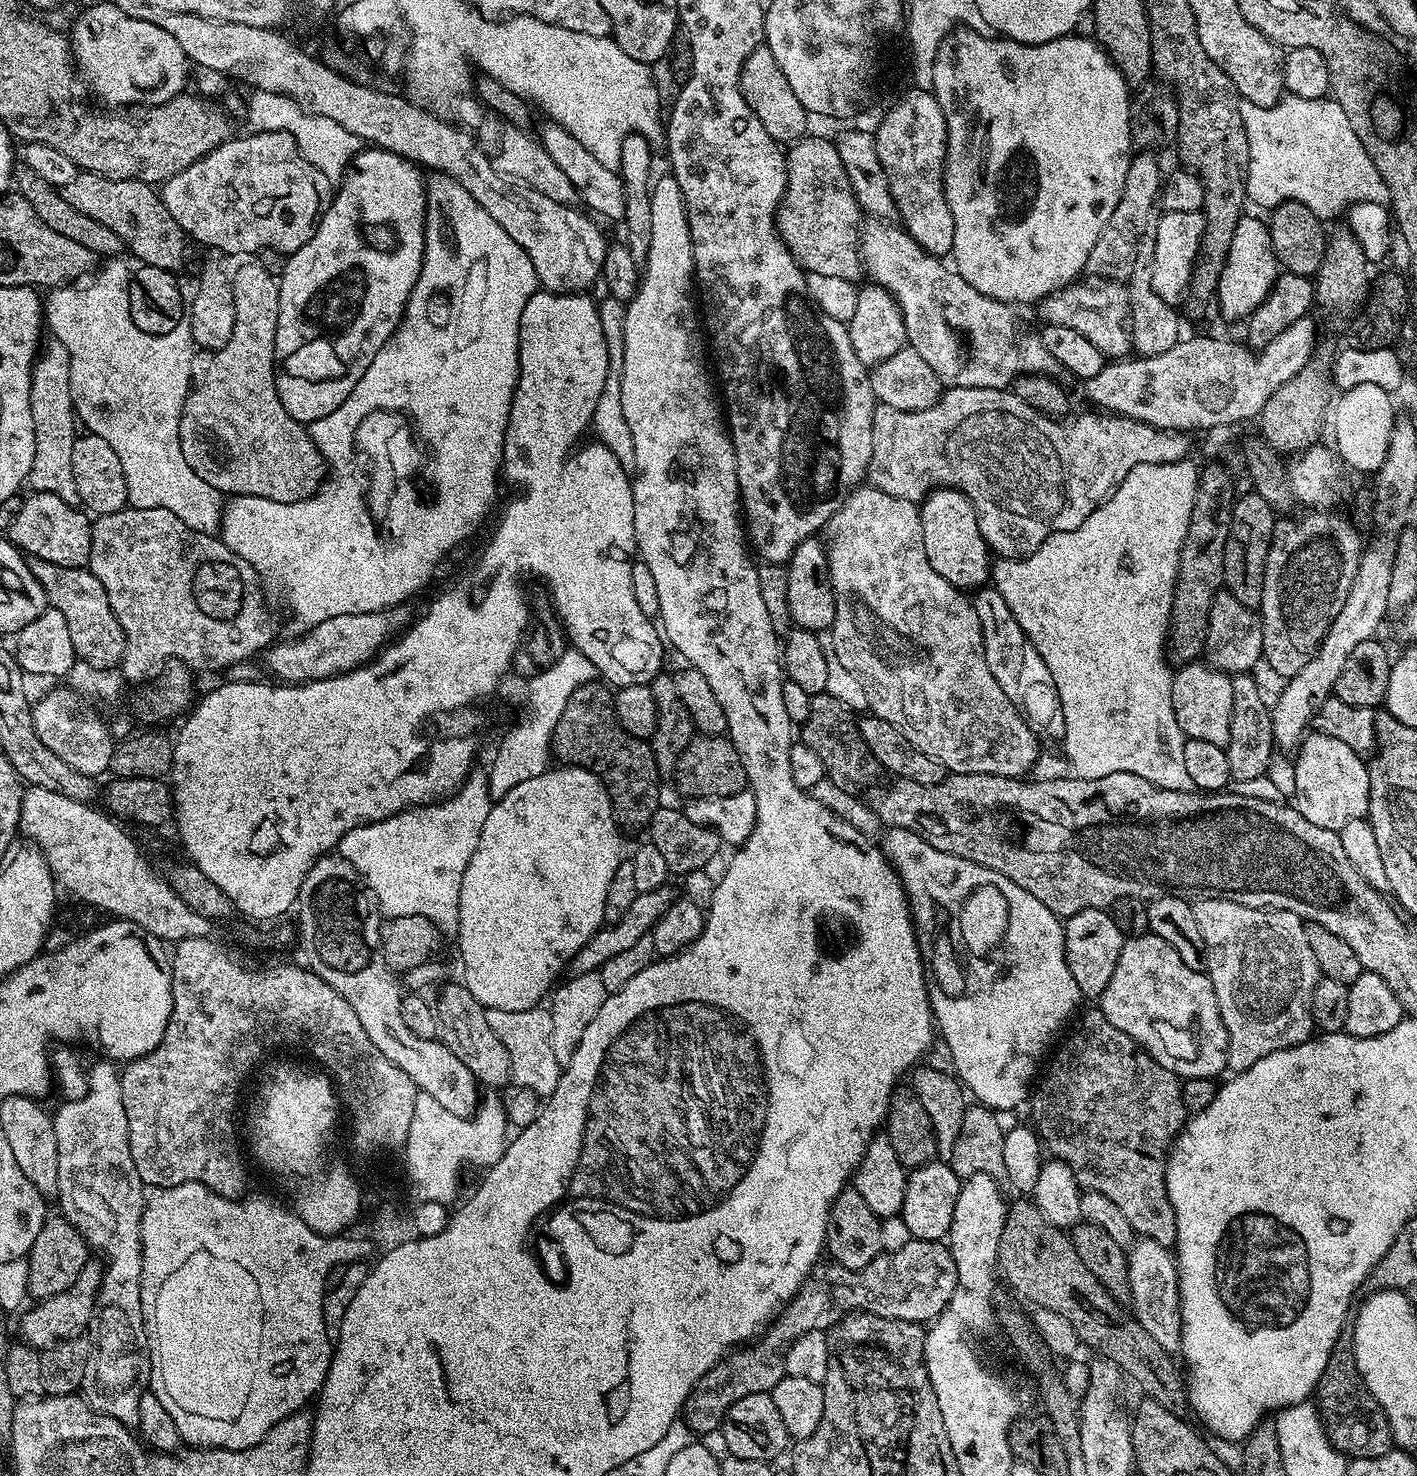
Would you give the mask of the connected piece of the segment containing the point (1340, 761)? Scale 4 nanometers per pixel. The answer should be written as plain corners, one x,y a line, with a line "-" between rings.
1316,730
1309,733
1299,745
1298,758
1294,760
1295,794
1292,797
1294,806
1310,823
1320,828
1339,831
1347,822
1363,819
1369,810
1369,770
1361,753
1350,749
1350,746
1329,735

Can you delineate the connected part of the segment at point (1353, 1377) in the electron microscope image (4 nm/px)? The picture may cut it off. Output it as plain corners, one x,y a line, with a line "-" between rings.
1351,1331
1341,1332
1338,1342
1334,1342
1334,1350
1330,1350
1326,1370
1322,1370
1322,1378
1316,1383
1314,1403
1320,1411
1320,1421
1328,1440
1345,1458
1382,1458
1382,1454
1393,1451
1390,1422
1382,1406
1378,1406
1374,1394
1370,1394
1370,1390
1362,1382
1356,1356
1352,1352

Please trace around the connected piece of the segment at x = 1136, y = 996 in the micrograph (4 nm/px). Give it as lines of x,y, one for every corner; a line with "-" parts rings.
1151,934
1143,935
1129,935
1125,939
1118,966
1114,966
1110,982
1106,983
1104,992
1098,997
1098,1011
1175,1076
1184,1080
1219,1077
1219,1072
1228,1068
1228,1035
1218,1010
1212,979
1207,972
1190,970
1190,966
1178,958
1170,942
1162,942
1162,938

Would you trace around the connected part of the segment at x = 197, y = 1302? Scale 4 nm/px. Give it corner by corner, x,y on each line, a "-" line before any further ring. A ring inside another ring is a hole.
188,1182
180,1183
178,1186
166,1187
155,1189
145,1201
143,1222
140,1224
140,1238
143,1242
142,1248
142,1268
148,1268
148,1276
160,1276
160,1280
164,1280
164,1288
160,1288
160,1300
153,1299
153,1296
145,1296
143,1302
143,1314
144,1316
153,1316
156,1319
156,1324
160,1328
160,1342
162,1342
162,1348
158,1348
158,1354
163,1357
163,1362
180,1362
180,1354
184,1356
184,1374
190,1374
190,1390
202,1390
202,1392
196,1392
197,1394
206,1394
210,1398
210,1414
206,1414
207,1419
203,1419
203,1430
206,1432
203,1435
195,1435
191,1441
191,1445
199,1447
210,1448
229,1448
230,1450
242,1450
243,1448
249,1448
254,1446
258,1442
262,1442
262,1438
266,1435
272,1427
278,1421
284,1420
287,1416
292,1416
295,1412
301,1411
305,1407
304,1404
308,1399
311,1401
313,1397
319,1393
320,1388
324,1384
326,1374
330,1370
332,1365
332,1357
334,1355
334,1340
330,1335
328,1337
328,1324
324,1321
324,1283
328,1280
328,1271
332,1270
336,1266
336,1248
332,1248
332,1244
328,1244
328,1236
322,1236
319,1232
315,1232
310,1226
306,1226
300,1216
297,1216
295,1212
291,1210
291,1201
283,1198
284,1200
276,1200
275,1196
268,1194
264,1197
244,1196
240,1199
229,1196
223,1196
220,1193
214,1191
212,1188
205,1186
204,1183

